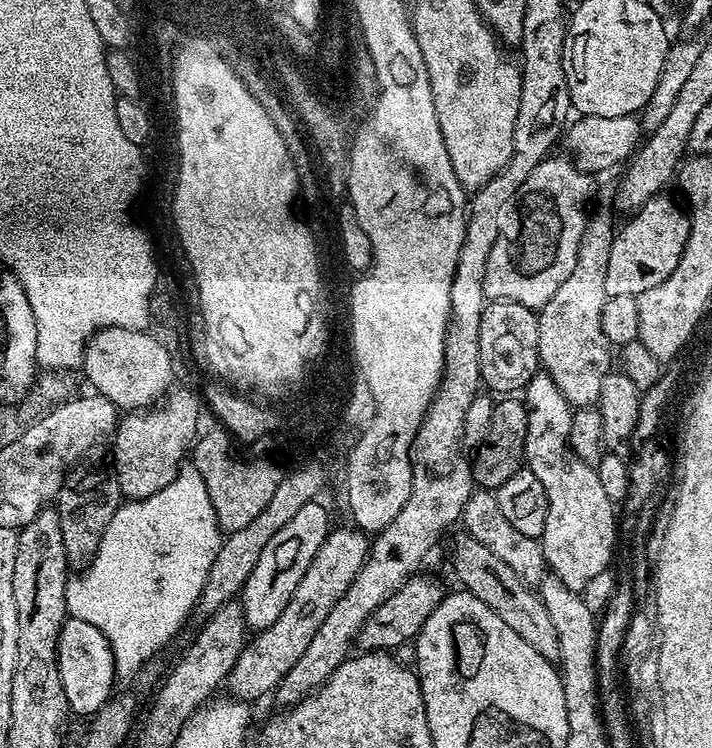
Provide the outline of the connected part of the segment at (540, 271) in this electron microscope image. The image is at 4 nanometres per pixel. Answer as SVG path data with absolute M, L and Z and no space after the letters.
M556 155L541 160L534 170L530 170L526 182L522 182L518 205L524 213L520 216L520 233L516 240L500 238L489 252L484 274L484 295L489 301L509 300L539 310L554 298L558 286L562 286L570 276L570 270L574 270L578 242L582 242L590 215L594 180L571 159L563 160Z

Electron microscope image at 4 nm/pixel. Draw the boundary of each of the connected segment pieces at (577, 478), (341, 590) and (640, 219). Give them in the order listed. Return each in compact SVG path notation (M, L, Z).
M540 370L533 376L528 387L523 389L522 399L528 405L528 421L526 422L526 446L524 447L524 462L542 482L546 489L546 530L540 535L539 541L544 551L544 562L547 571L556 576L572 592L582 593L584 587L596 574L609 571L608 563L616 552L616 512L614 502L606 498L606 489L598 478L593 465L582 462L578 454L568 445L570 422L573 407L562 398L562 390L554 386L554 378Z
M355 526L348 528L333 527L327 538L318 546L318 554L314 554L314 562L306 566L306 574L302 574L302 582L290 594L290 602L278 614L278 622L274 626L266 626L255 633L256 636L247 641L230 670L226 686L235 699L253 702L268 693L275 691L282 678L289 673L290 667L306 654L306 646L310 646L310 638L326 622L326 614L334 610L334 602L346 594L354 578L360 573L360 567L368 559L370 540L365 533Z
M668 194L652 196L639 208L631 213L628 225L617 231L616 239L610 248L610 262L606 262L606 294L613 296L640 296L650 286L658 286L658 282L666 282L670 274L674 274L674 266L678 266L678 258L682 258L682 250L686 250L686 242L690 234L692 221L685 209L680 208L668 197Z

